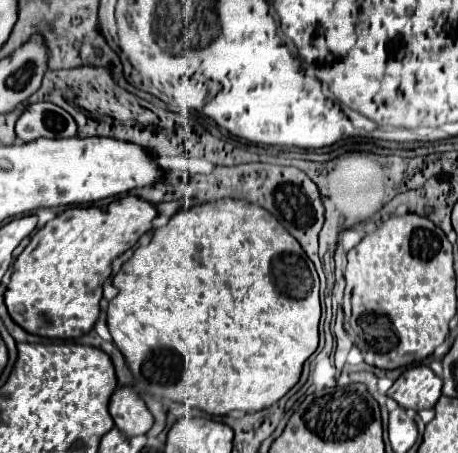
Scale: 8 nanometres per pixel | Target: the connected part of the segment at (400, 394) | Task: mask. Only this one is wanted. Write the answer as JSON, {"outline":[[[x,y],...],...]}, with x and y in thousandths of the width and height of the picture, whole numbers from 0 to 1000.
{"outline":[[[926,804],[891,812],[843,865],[852,879],[860,879],[878,901],[921,905],[921,901],[948,901],[948,892],[961,879],[965,839]]]}

